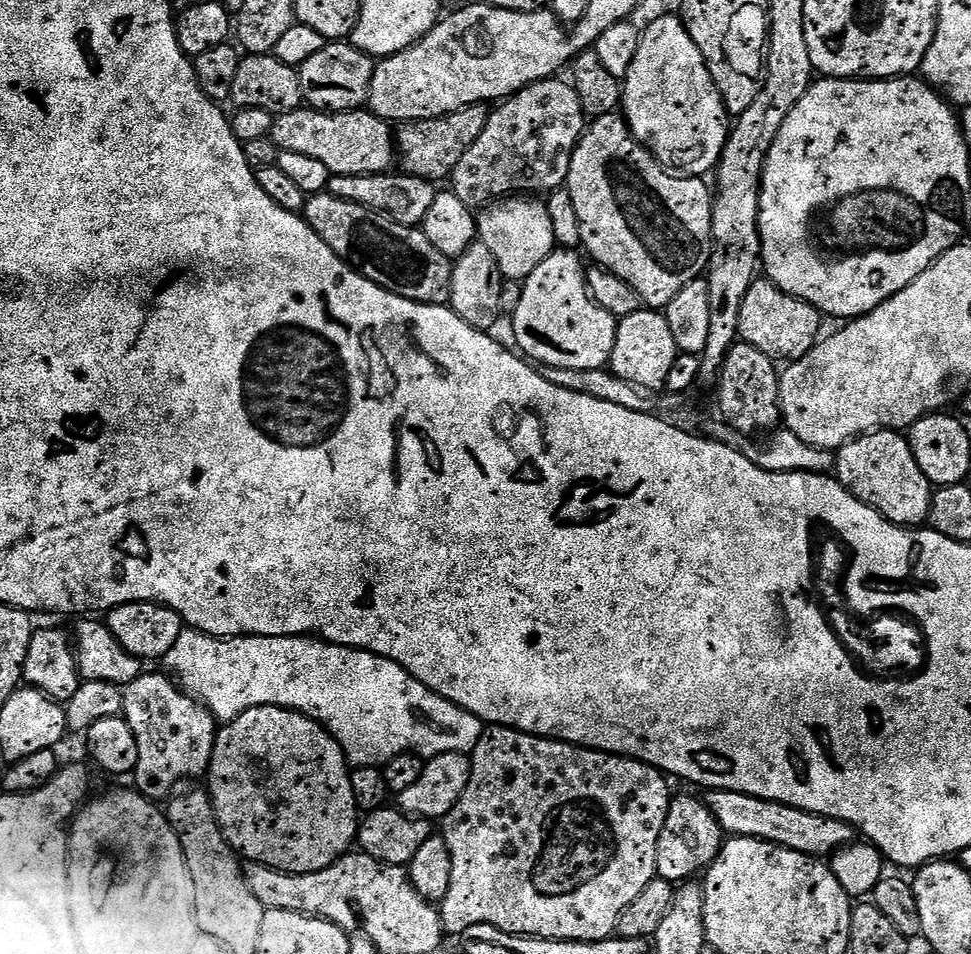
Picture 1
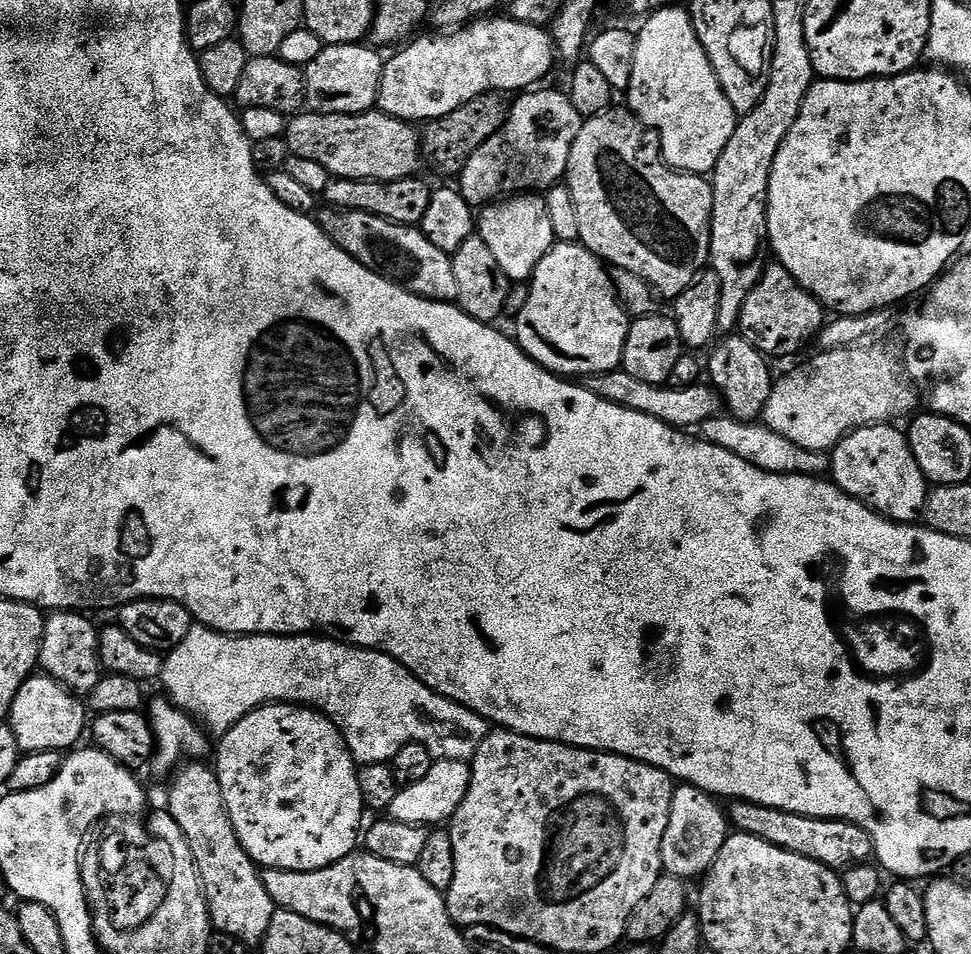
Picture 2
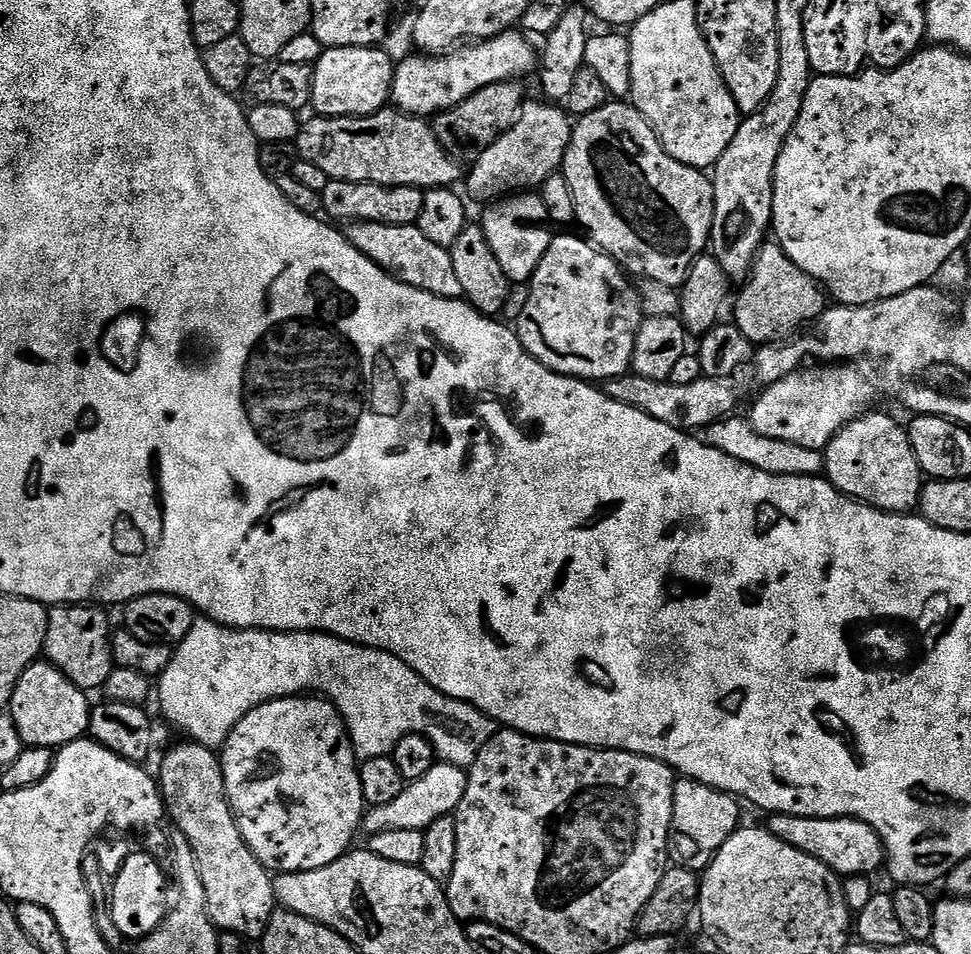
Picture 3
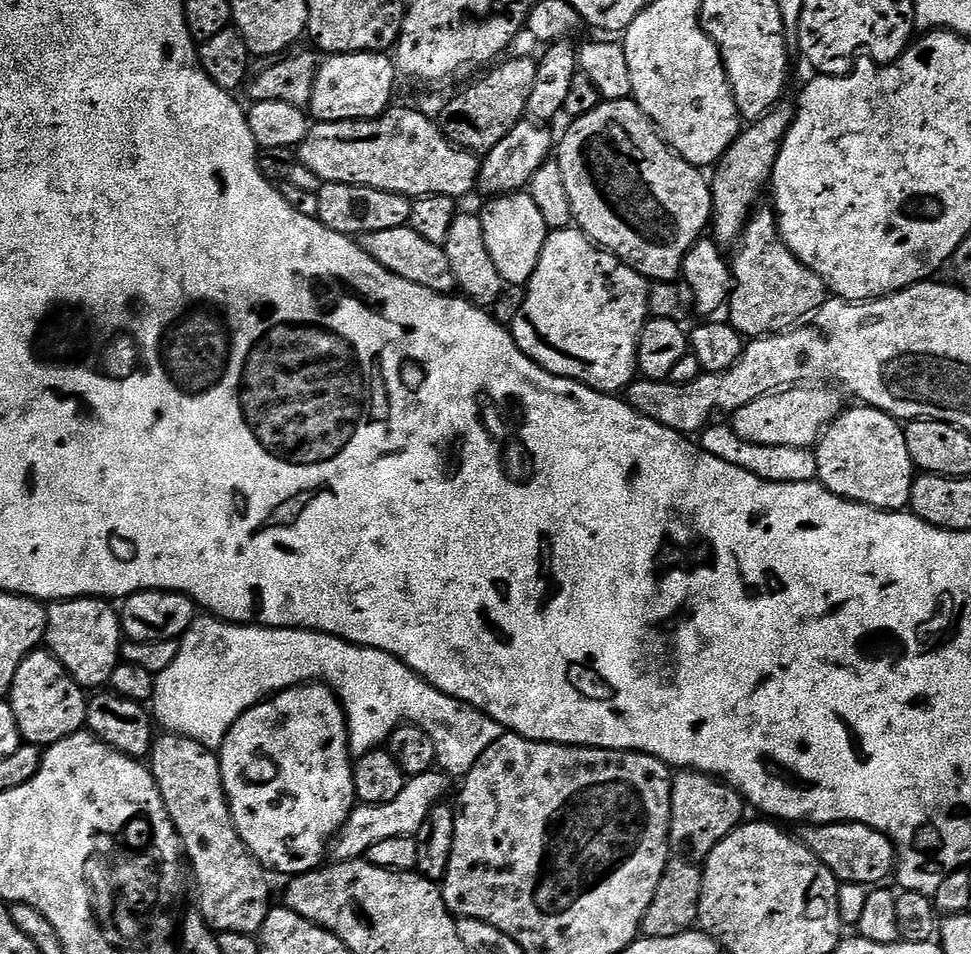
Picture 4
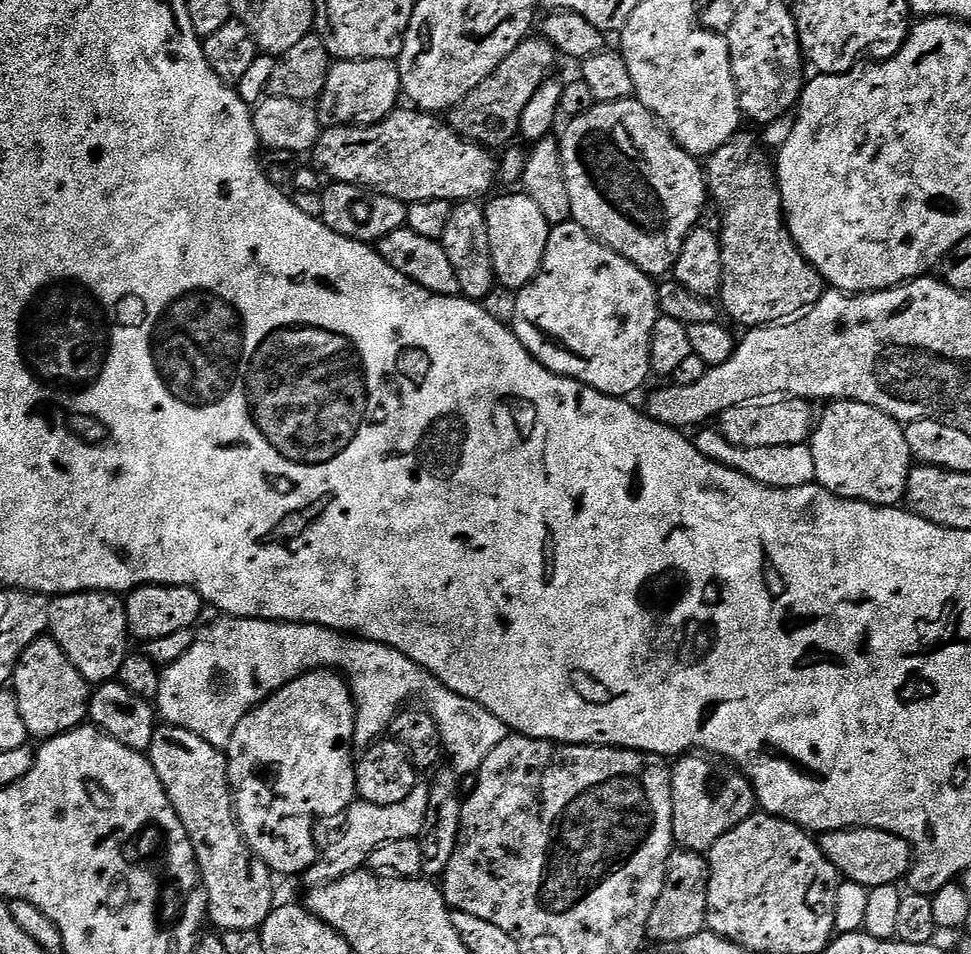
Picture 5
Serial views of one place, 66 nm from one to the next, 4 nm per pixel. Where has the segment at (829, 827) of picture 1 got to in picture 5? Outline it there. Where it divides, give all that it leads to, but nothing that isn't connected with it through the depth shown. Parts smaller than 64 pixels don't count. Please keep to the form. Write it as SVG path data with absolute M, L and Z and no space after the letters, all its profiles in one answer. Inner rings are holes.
M843 828L837 832L825 832L818 843L822 854L844 880L867 889L899 885L907 877L914 859L912 848L901 836L877 828Z

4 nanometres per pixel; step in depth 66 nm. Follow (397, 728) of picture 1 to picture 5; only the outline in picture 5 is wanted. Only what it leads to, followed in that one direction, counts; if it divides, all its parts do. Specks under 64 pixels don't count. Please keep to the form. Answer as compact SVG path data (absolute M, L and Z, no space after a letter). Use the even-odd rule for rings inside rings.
M226 615L216 619L220 620L212 620L204 629L196 632L196 641L190 650L186 650L186 654L182 654L182 658L178 658L178 662L167 665L161 671L158 694L154 701L159 719L164 724L190 730L215 748L227 749L238 722L242 722L244 715L257 704L273 696L278 689L285 688L294 678L321 670L335 670L348 682L352 700L356 704L354 744L357 749L363 750L381 739L392 725L397 712L407 705L404 703L415 696L424 703L421 705L431 714L434 722L438 722L447 759L452 759L451 771L461 777L471 777L479 772L482 762L490 758L490 750L494 750L498 742L510 735L510 729L501 720L494 718L490 710L478 706L478 702L470 698L462 698L462 694L454 694L454 690L445 686L437 676L431 676L422 666L406 658L406 654L385 644L362 640L351 634L336 632L332 628L323 628L321 624L281 624L279 620L247 620Z

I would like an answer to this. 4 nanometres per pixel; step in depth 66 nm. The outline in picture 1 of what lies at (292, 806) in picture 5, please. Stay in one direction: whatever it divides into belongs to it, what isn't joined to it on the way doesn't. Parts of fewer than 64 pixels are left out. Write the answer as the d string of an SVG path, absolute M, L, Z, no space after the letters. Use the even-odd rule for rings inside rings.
M258 706L221 727L216 747L210 769L212 804L225 838L245 861L310 874L326 870L353 847L358 836L358 809L352 772L343 748L324 725L291 708Z

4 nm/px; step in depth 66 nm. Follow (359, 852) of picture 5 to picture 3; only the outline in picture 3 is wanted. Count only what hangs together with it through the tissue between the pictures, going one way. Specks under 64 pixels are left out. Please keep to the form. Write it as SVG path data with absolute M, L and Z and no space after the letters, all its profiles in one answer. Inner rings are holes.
M437 762L422 778L411 781L394 802L386 802L386 806L369 807L364 813L362 828L371 834L382 830L418 830L423 832L435 820L443 816L452 816L457 806L462 802L462 794L466 794L468 773L465 769Z

